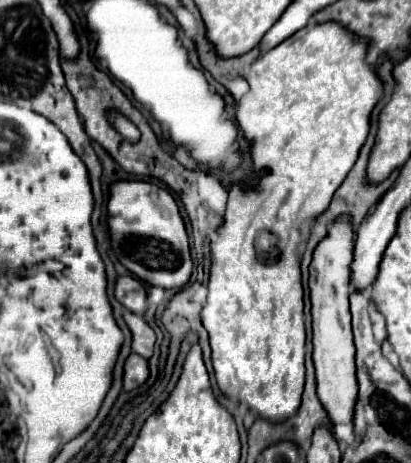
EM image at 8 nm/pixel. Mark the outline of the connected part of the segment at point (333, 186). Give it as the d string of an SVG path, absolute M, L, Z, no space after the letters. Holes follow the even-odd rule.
M327 21L321 25L307 25L303 29L299 29L297 33L293 33L291 37L287 37L283 43L279 43L277 47L273 47L271 51L267 51L265 55L261 55L249 69L249 73L245 75L247 83L249 83L249 91L241 97L239 105L237 105L237 125L245 131L245 137L251 141L251 155L253 155L253 165L255 169L259 167L271 167L271 173L263 175L259 181L259 187L255 191L247 191L243 193L239 187L233 187L229 191L229 203L227 203L227 211L225 211L225 223L219 229L219 239L215 243L211 243L211 251L215 257L213 269L211 269L211 279L209 279L209 293L207 293L207 301L205 307L201 311L201 321L203 327L209 333L209 343L211 343L211 361L215 367L215 377L217 377L217 385L221 389L221 393L227 399L245 403L247 409L251 409L257 417L269 421L269 423L283 423L287 421L291 415L295 415L295 411L299 409L301 403L301 395L303 395L303 385L305 385L305 323L303 323L303 285L301 285L301 271L299 271L299 259L297 259L297 245L301 243L301 233L299 233L299 221L305 219L313 219L315 215L323 213L331 201L331 195L337 191L337 187L343 183L343 179L347 177L347 173L351 171L351 167L357 161L359 149L363 147L363 143L367 141L369 129L371 129L371 113L375 109L375 105L379 103L379 97L385 91L385 85L377 73L377 67L373 63L367 61L367 53L369 53L369 39L363 39L361 35L351 33L349 29L345 29L341 23L335 21ZM259 231L269 231L273 235L277 235L279 239L279 261L273 265L265 265L257 259L255 253L255 237Z

